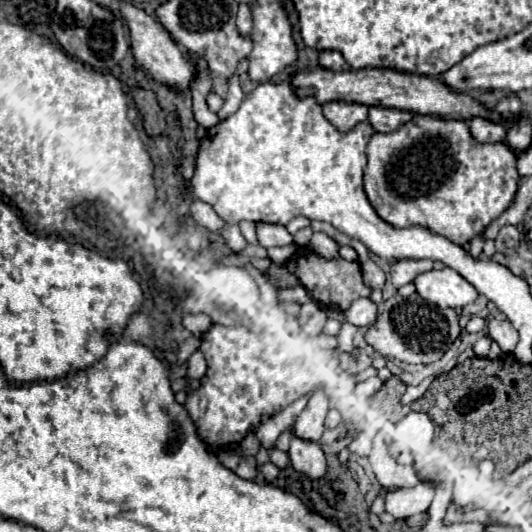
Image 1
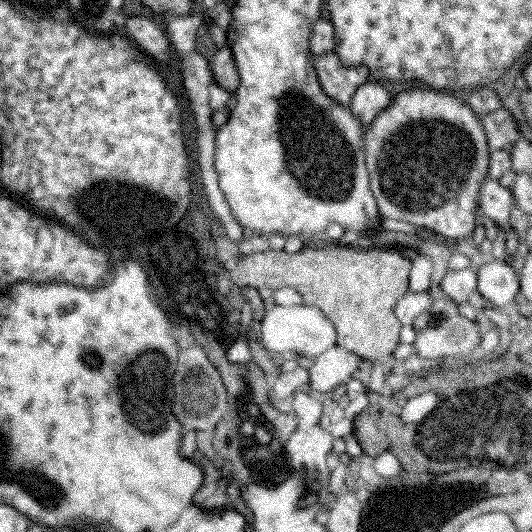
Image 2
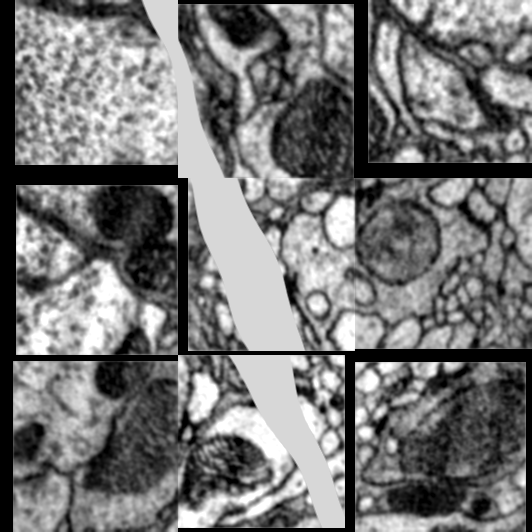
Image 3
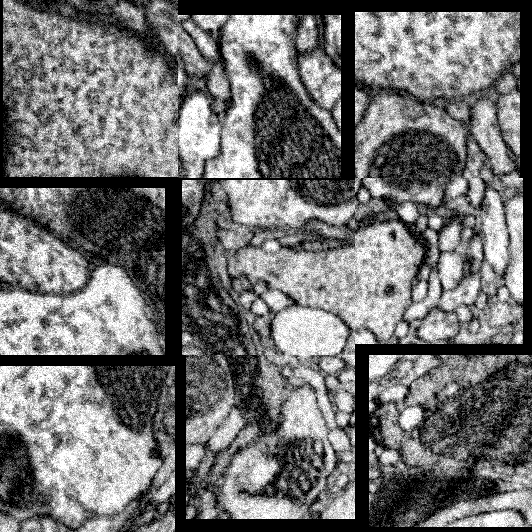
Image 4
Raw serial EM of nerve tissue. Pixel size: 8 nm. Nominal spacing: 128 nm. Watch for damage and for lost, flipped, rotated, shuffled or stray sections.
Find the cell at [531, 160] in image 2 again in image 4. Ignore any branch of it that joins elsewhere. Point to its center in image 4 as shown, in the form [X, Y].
[484, 125]

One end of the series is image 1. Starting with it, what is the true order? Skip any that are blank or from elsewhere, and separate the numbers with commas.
1, 2, 4, 3

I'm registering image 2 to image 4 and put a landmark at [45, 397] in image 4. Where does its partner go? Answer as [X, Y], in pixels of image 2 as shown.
[48, 386]

